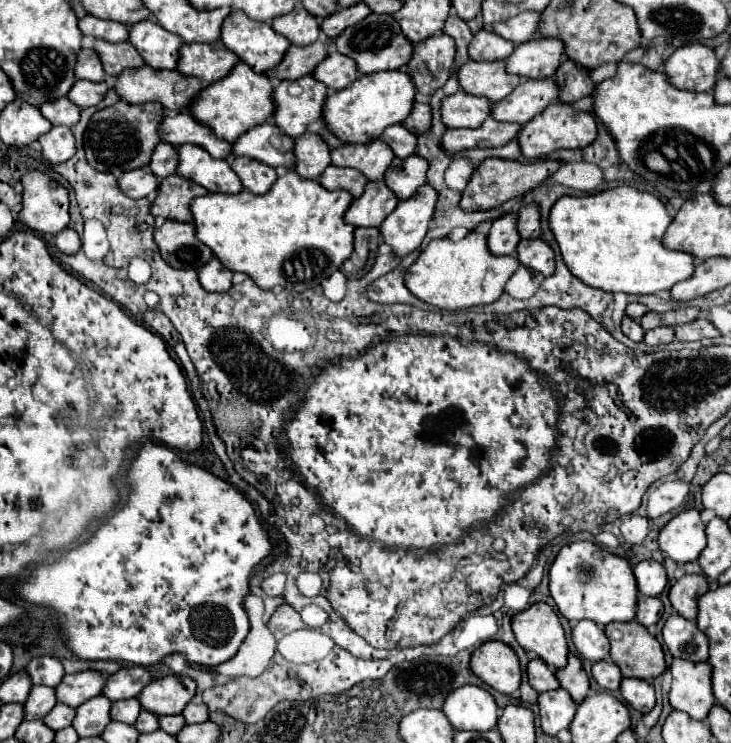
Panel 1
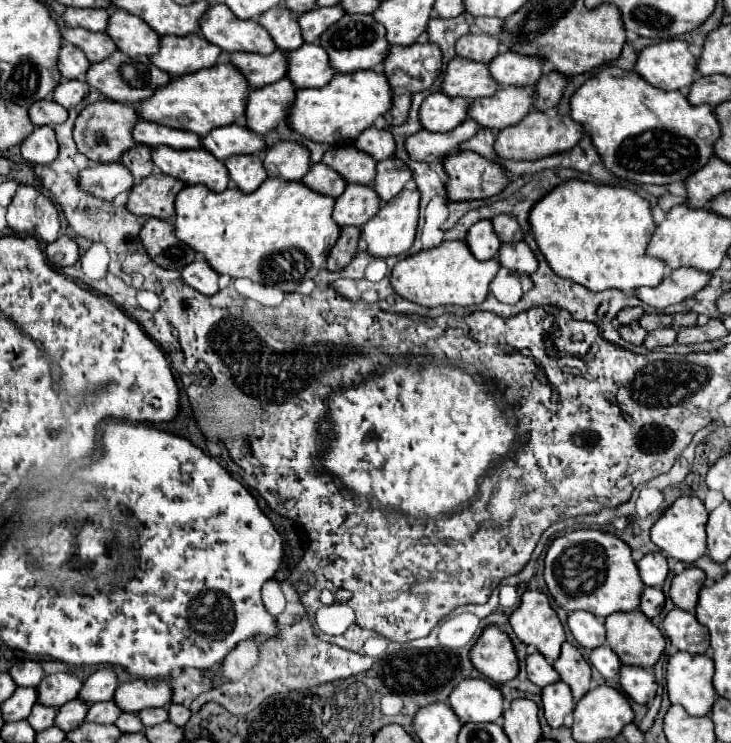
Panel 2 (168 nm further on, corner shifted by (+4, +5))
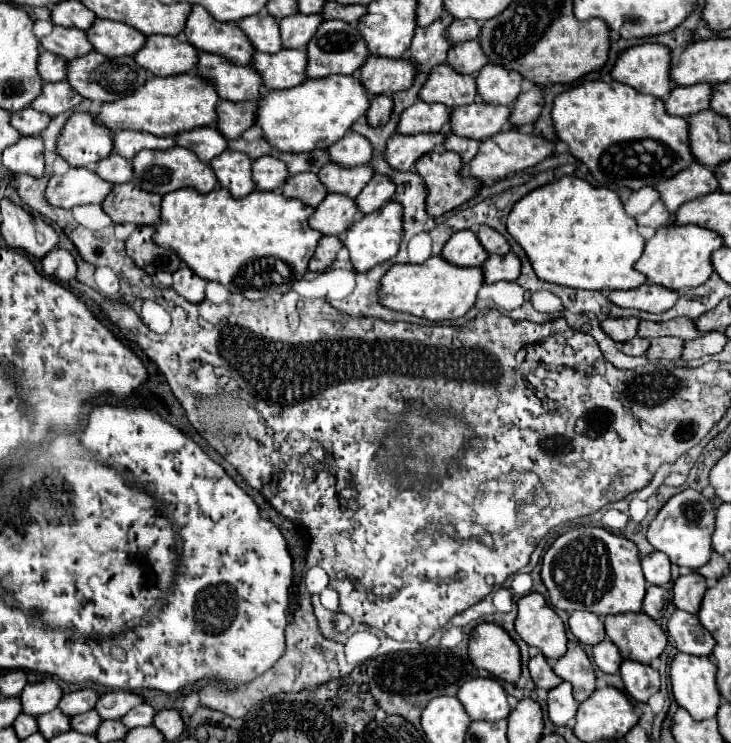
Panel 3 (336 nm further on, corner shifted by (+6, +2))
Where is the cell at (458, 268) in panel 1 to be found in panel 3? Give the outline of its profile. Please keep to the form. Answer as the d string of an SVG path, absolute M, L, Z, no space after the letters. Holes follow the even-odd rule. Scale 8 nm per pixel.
M431 256L423 264L393 264L381 278L379 302L389 310L409 312L431 322L455 320L469 312L481 286L481 268L461 268L441 256Z

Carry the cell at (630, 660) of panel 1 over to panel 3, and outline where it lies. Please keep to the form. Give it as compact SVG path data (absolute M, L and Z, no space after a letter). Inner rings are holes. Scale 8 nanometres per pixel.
M645 612L611 614L605 618L607 636L627 660L651 664L667 646L667 634Z

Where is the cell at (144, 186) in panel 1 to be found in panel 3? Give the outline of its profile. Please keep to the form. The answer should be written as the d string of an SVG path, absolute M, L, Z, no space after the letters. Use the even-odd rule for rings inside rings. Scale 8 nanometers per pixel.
M69 168L61 176L51 176L45 188L45 198L53 208L73 208L79 204L101 204L109 194L111 184L101 180L93 170Z

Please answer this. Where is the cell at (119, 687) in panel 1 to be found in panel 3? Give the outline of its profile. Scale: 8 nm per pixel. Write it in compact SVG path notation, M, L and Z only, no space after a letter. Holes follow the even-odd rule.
M85 688L85 690L77 690L77 692L65 694L65 696L61 698L61 702L59 702L57 708L59 708L65 716L75 716L75 714L83 714L83 712L91 710L97 700L99 700L99 696L97 696L93 690Z

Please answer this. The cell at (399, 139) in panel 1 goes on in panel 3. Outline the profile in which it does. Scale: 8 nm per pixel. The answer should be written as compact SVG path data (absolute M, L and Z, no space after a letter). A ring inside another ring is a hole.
M347 132L341 140L329 146L327 152L329 152L329 160L333 164L341 164L343 168L369 164L373 154L371 144L361 134L355 134L355 132Z

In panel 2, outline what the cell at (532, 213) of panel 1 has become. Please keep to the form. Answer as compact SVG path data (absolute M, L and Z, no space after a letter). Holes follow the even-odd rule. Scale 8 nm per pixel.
M511 213L493 217L493 229L495 229L495 233L499 235L499 239L503 243L513 243L513 241L523 239L523 229L521 229L517 217L511 215Z

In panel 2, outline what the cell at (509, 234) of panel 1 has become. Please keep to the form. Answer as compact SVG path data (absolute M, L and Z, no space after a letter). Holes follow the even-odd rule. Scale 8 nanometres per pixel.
M483 219L483 221L475 223L469 229L465 241L467 241L471 253L481 261L493 259L499 253L499 247L501 247L501 241L499 241L497 233L493 231L493 225L491 225L489 219Z

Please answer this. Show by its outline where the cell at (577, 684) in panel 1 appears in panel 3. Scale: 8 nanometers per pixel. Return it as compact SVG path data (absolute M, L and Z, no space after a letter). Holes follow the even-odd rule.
M575 640L567 644L567 654L553 664L553 670L557 672L557 676L573 684L573 696L577 702L583 702L595 690L593 664Z

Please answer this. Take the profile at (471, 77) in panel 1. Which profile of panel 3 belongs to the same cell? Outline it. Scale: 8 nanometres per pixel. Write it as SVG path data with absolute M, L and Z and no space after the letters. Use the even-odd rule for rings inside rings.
M439 64L429 72L429 80L419 90L419 100L423 102L439 102L447 108L467 106L475 102L477 88L475 76L457 74L449 64Z

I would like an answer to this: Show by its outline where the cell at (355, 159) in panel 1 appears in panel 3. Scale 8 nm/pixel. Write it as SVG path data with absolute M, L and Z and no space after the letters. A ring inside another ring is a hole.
M327 162L317 174L319 182L327 188L329 194L335 192L335 194L345 194L349 198L355 198L361 192L361 188L371 180L371 176L373 176L373 170L367 164L341 168L333 162Z

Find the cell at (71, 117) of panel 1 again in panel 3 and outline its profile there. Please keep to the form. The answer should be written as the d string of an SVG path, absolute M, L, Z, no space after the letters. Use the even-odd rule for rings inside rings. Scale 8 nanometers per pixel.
M23 108L21 112L11 114L11 124L21 136L39 136L41 130L49 124L49 116L33 110L33 108Z

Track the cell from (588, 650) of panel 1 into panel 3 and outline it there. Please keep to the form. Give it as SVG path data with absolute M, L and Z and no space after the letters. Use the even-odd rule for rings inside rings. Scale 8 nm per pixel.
M577 610L571 614L569 618L569 628L575 634L575 638L581 644L599 644L605 640L605 626L603 626L603 618L595 616L593 612L587 610Z

